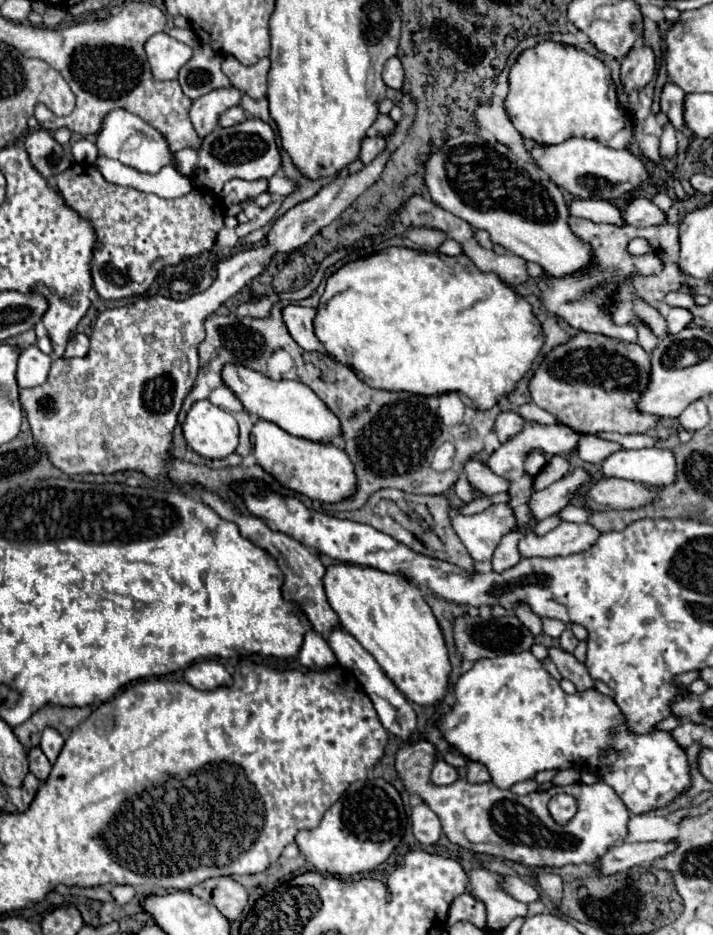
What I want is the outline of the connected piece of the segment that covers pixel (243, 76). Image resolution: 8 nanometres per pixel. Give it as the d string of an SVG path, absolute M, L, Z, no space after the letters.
M235 56L223 58L223 72L231 80L235 88L249 94L251 98L263 98L267 94L267 72L269 72L269 58L261 58L253 66L243 66Z

